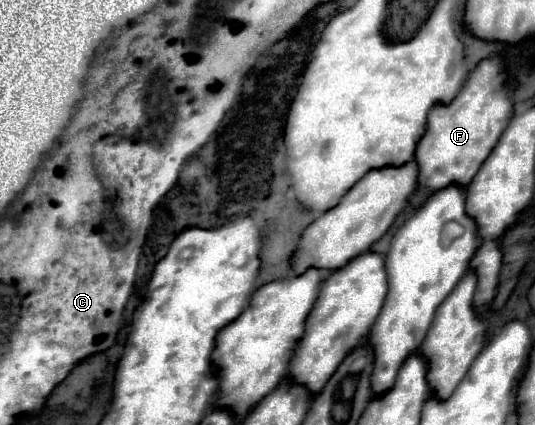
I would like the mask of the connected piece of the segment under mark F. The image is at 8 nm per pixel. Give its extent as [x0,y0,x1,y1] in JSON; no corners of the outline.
[414,58,512,198]

